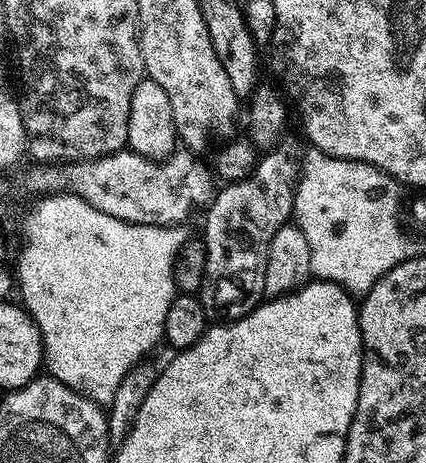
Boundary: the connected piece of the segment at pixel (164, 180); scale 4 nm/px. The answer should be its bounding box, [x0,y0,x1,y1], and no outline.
[31,149,215,226]

